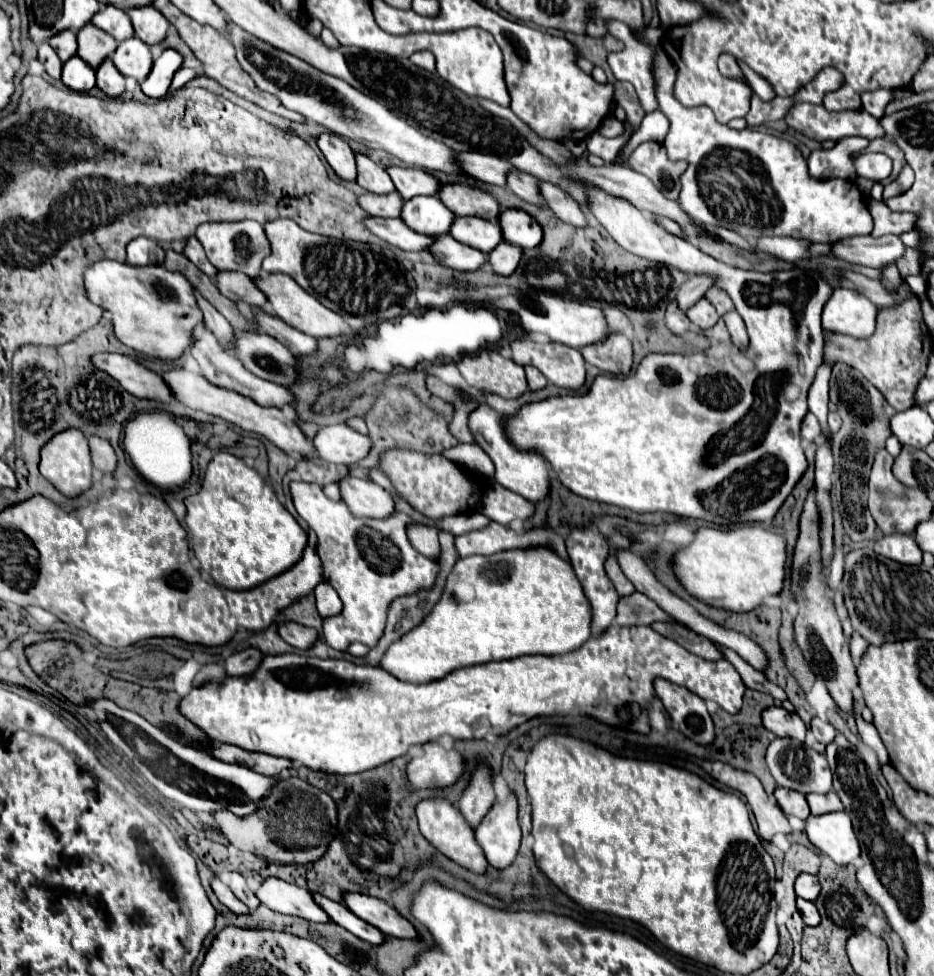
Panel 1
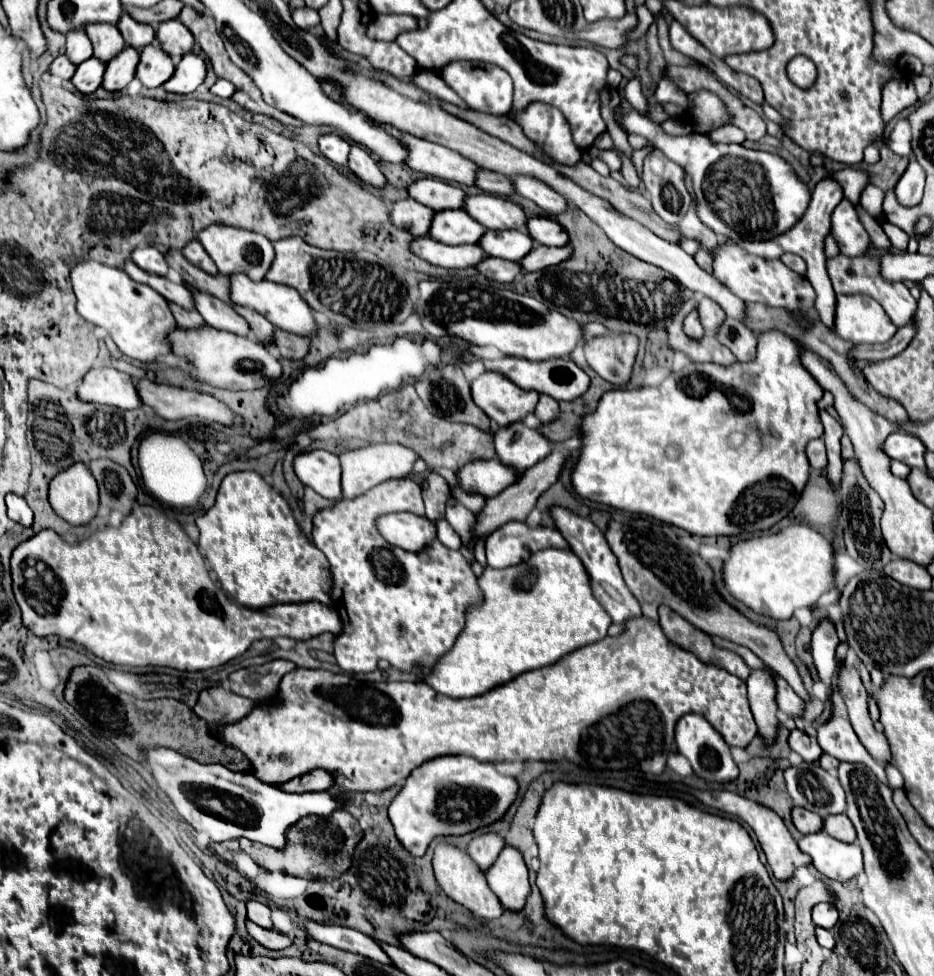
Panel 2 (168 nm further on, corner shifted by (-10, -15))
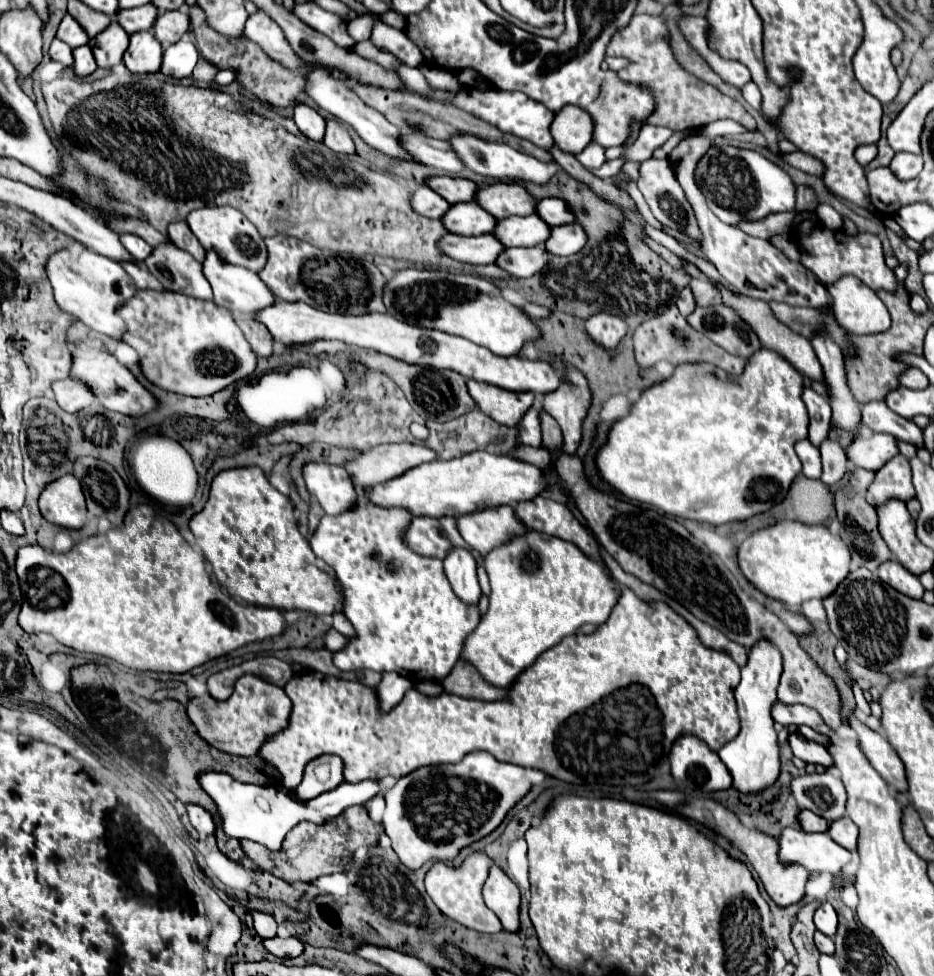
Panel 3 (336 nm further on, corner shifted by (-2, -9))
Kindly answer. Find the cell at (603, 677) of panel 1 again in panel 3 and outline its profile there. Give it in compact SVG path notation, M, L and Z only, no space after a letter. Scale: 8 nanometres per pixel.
M623 588L617 606L611 610L609 618L603 624L597 626L597 630L593 634L567 636L557 646L553 646L547 652L543 652L537 658L537 662L531 668L527 668L517 678L517 682L509 690L509 700L503 700L503 702L469 700L469 698L461 698L461 696L447 694L447 692L443 692L437 698L429 698L429 696L419 694L415 688L411 688L411 690L407 690L407 694L403 696L399 706L395 706L389 714L381 714L379 708L377 708L375 692L369 686L361 684L361 682L349 682L349 680L341 680L341 678L335 678L335 676L323 676L323 674L315 674L315 672L307 672L307 674L295 676L285 686L285 692L287 692L287 696L293 702L291 722L289 722L287 730L271 736L263 744L259 756L265 758L271 766L275 766L281 772L283 786L289 788L289 790L295 790L295 786L299 786L301 774L303 774L303 768L307 766L307 762L311 762L313 758L319 758L323 754L337 754L343 760L343 764L345 764L345 780L347 782L361 782L361 780L367 780L367 778L385 778L385 776L401 778L401 776L407 776L409 772L413 772L413 770L417 770L421 766L455 764L465 754L477 752L477 750L493 754L499 762L511 762L511 764L519 764L519 766L525 766L525 768L537 768L537 770L541 770L541 772L545 772L545 774L549 774L553 778L559 778L563 782L569 782L569 784L581 784L581 786L589 786L589 784L641 786L641 784L647 784L655 774L659 774L661 766L665 766L665 762L667 762L671 744L679 736L685 736L685 734L697 736L699 740L703 740L709 746L709 750L717 752L717 750L721 750L721 746L725 746L727 742L731 742L739 734L739 714L737 714L737 702L733 698L733 690L739 684L739 678L741 678L741 670L733 662L733 658L729 658L725 652L717 652L717 650L711 650L707 646L703 646L701 640L699 640L699 634L695 634L695 628L683 616L679 616L673 608L669 608L665 602L647 604L641 598L637 598L629 588Z

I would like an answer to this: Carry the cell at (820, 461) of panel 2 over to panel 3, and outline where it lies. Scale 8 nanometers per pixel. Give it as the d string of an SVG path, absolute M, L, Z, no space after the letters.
M801 440L795 444L795 452L803 464L803 474L807 478L817 480L821 476L821 458L819 458L819 448L813 446L809 440Z

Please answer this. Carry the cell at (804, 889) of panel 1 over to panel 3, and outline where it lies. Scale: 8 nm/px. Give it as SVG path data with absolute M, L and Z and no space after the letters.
M823 902L815 912L815 926L825 936L833 936L837 930L837 914L829 902Z

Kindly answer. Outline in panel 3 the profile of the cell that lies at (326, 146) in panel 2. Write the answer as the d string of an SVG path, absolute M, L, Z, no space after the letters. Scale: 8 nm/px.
M295 104L293 108L293 122L297 124L297 128L311 140L321 142L323 134L325 134L325 120L309 106L305 104Z

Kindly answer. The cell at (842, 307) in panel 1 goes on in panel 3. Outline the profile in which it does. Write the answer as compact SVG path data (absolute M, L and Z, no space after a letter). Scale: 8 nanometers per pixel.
M839 278L839 282L827 286L827 290L833 298L833 314L849 334L877 334L891 326L887 306L869 286L863 286L859 278Z

